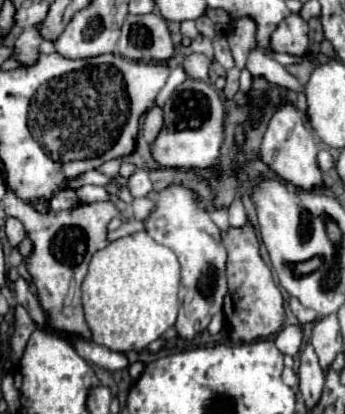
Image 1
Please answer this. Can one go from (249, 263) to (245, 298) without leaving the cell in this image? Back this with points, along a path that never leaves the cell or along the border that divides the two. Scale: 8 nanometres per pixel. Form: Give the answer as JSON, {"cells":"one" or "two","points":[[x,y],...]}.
{"cells":"one","points":[[249,280]]}

